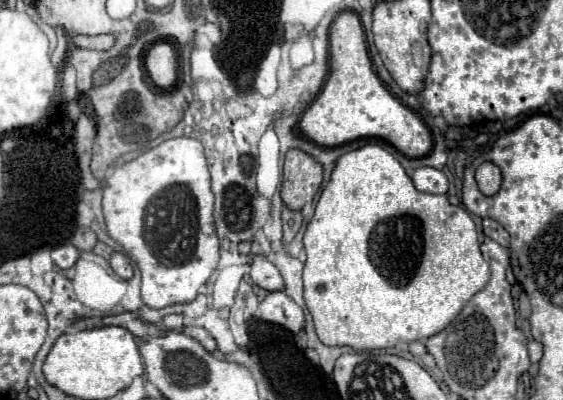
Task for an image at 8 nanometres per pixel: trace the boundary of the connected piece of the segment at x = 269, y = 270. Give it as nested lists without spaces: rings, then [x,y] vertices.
[[[259,254],[251,256],[251,272],[249,272],[249,276],[259,288],[265,288],[269,292],[285,288],[279,270],[265,256],[259,256]]]

